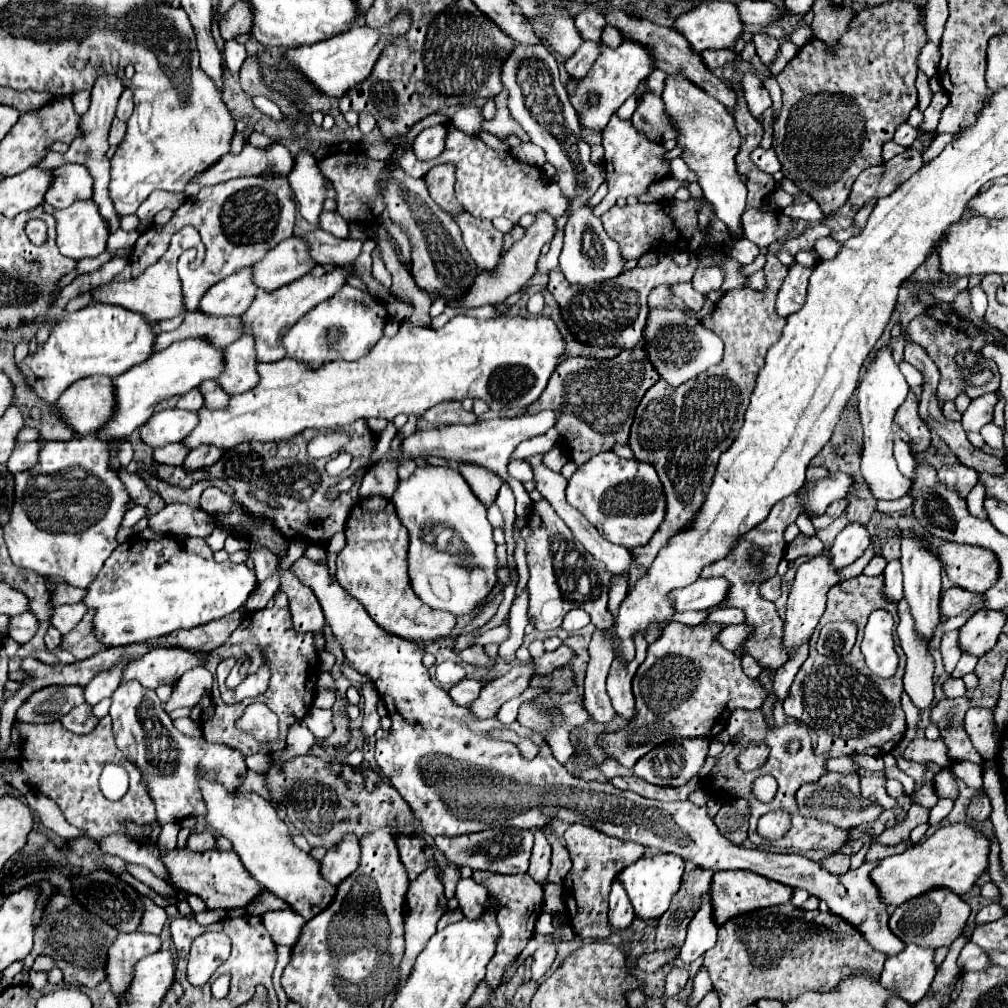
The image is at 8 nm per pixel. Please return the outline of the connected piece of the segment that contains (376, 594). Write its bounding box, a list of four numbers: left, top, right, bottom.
[336,496,456,644]

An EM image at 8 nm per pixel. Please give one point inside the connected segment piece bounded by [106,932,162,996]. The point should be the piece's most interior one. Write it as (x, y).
(129, 948)

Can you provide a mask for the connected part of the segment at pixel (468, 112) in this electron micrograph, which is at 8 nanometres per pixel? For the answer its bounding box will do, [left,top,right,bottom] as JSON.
[452,108,482,134]

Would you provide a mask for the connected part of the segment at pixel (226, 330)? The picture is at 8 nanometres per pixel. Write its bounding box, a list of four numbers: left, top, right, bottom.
[154,310,240,352]

